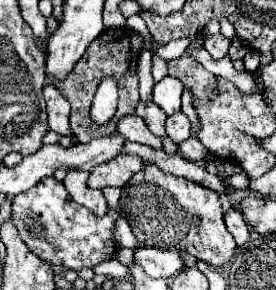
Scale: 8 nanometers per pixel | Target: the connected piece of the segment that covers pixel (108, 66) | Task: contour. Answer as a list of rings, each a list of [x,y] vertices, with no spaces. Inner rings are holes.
[[[110,28],[104,30],[98,38],[94,38],[94,42],[88,46],[86,54],[78,60],[78,64],[74,66],[74,70],[64,78],[58,80],[54,76],[48,76],[48,82],[54,84],[62,96],[72,104],[72,114],[70,114],[70,128],[72,134],[76,136],[78,142],[90,142],[94,138],[102,138],[102,136],[110,136],[116,132],[116,122],[118,118],[126,116],[126,114],[134,114],[140,98],[138,98],[138,56],[144,48],[144,40],[132,32],[130,28]],[[102,78],[114,78],[118,82],[118,108],[114,118],[108,124],[96,124],[90,118],[90,106],[92,106],[92,98],[98,90],[98,84],[102,82]]]

